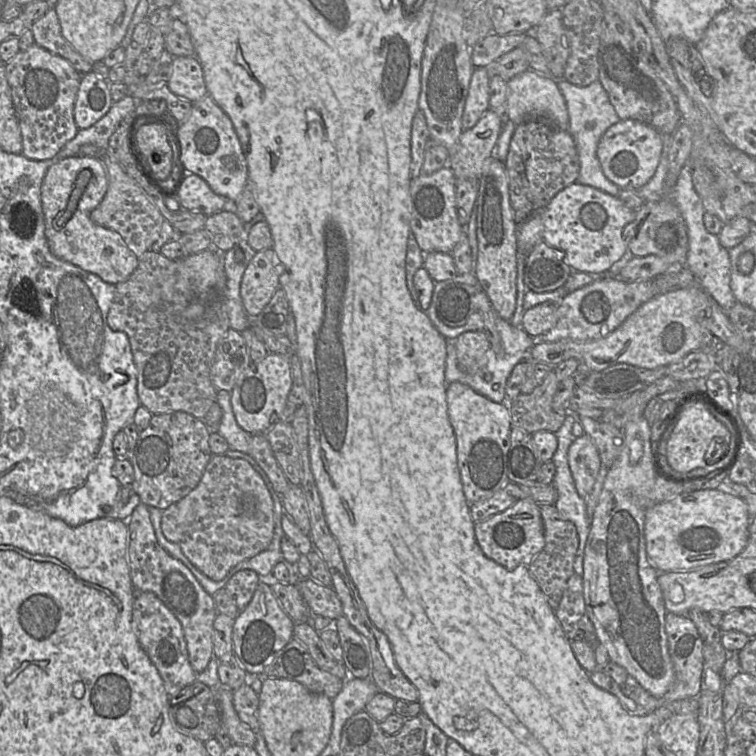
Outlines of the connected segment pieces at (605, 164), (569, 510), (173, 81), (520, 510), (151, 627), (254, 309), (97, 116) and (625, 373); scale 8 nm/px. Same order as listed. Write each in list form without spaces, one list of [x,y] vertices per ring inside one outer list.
[[[620,120],[602,135],[597,158],[604,175],[620,189],[639,189],[654,175],[663,150],[661,134],[654,128],[636,121]]]
[[[566,415],[561,427],[554,433],[558,444],[552,457],[556,471],[551,485],[557,492],[554,506],[559,516],[575,525],[579,537],[578,550],[584,550],[591,522],[585,499],[578,494],[568,465],[568,449],[575,439],[572,434],[574,421],[572,415]]]
[[[195,55],[173,58],[172,73],[167,86],[172,93],[191,103],[208,94],[203,68]]]
[[[532,498],[518,499],[505,511],[474,525],[477,543],[484,555],[507,569],[529,566],[545,545],[540,505]]]
[[[135,592],[133,628],[140,645],[162,678],[169,696],[177,694],[181,689],[197,680],[198,673],[190,664],[182,625],[154,593]]]
[[[273,249],[256,252],[248,263],[240,285],[240,295],[248,315],[256,317],[280,288],[280,265]]]
[[[93,71],[83,74],[74,104],[74,121],[79,129],[86,129],[99,121],[114,101],[109,81]]]
[[[579,362],[572,376],[577,387],[599,397],[619,398],[643,390],[665,375],[668,375],[668,366],[644,369],[619,363],[601,371],[592,371]]]

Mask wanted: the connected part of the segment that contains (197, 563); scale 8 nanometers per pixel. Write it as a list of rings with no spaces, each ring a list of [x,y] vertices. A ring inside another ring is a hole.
[[[212,454],[197,487],[162,511],[161,529],[165,537],[178,544],[190,562],[204,575],[220,581],[237,564],[269,547],[275,529],[274,502],[263,478],[248,461]]]

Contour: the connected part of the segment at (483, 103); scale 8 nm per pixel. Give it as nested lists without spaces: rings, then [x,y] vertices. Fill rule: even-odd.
[[[474,68],[462,115],[462,130],[469,130],[489,109],[489,75],[486,68]]]

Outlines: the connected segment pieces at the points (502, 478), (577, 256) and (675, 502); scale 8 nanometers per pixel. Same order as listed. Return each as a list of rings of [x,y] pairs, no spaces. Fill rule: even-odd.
[[[452,382],[446,388],[447,411],[449,421],[455,433],[457,443],[457,463],[463,492],[469,505],[492,497],[505,487],[508,478],[508,453],[510,448],[511,417],[506,403],[496,403],[477,393],[468,385]]]
[[[575,182],[557,193],[541,211],[543,242],[563,252],[565,263],[578,272],[591,275],[619,276],[619,270],[632,258],[623,238],[624,227],[635,219],[635,210],[625,206],[617,197],[599,189]]]
[[[719,489],[682,493],[656,504],[645,514],[646,553],[660,572],[688,571],[733,559],[745,548],[750,516],[741,498]]]

